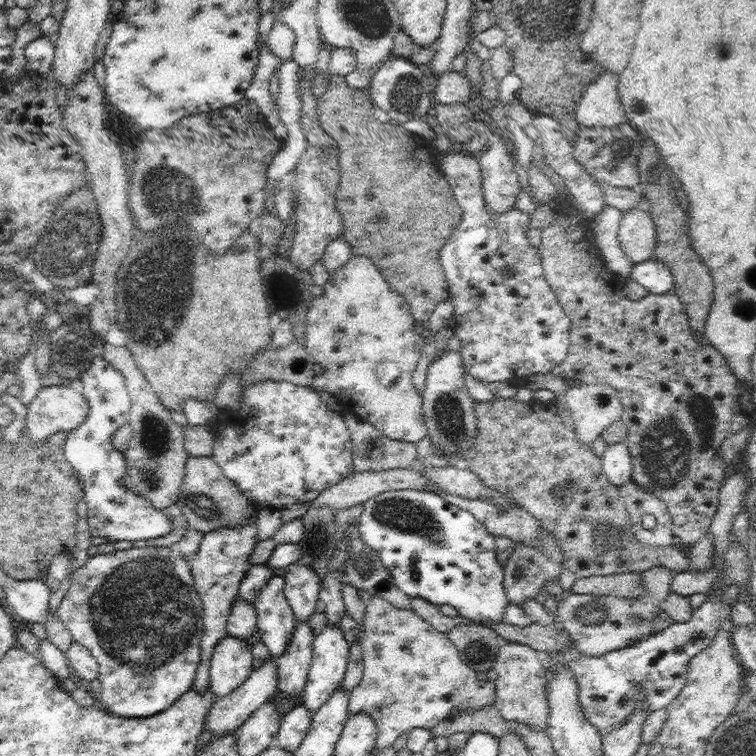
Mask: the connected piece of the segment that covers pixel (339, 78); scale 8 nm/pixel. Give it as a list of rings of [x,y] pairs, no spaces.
[[[332,75],[328,81],[327,91],[324,91],[324,94],[320,97],[320,101],[317,102],[317,108],[321,127],[338,142],[339,152],[341,154],[340,168],[342,174],[340,175],[340,183],[338,183],[340,190],[337,194],[337,208],[340,210],[344,220],[344,237],[350,243],[350,246],[352,246],[352,250],[354,250],[352,255],[370,257],[374,261],[374,264],[376,264],[376,267],[378,267],[380,273],[382,273],[382,277],[390,283],[390,287],[394,291],[398,291],[398,294],[402,295],[402,298],[406,299],[414,320],[424,323],[428,322],[436,305],[449,297],[446,275],[439,259],[440,249],[446,244],[446,241],[450,238],[456,226],[460,224],[463,213],[462,207],[457,203],[453,190],[450,188],[448,181],[441,171],[441,166],[437,159],[438,149],[436,149],[433,142],[424,137],[419,137],[412,132],[408,132],[398,122],[382,123],[374,118],[372,99],[368,96],[367,90],[350,87],[342,75]]]

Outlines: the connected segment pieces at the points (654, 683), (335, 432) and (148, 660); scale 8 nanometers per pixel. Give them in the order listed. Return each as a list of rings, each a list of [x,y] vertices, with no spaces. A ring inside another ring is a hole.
[[[728,581],[726,593],[720,595],[720,601],[706,599],[692,612],[688,622],[674,622],[668,628],[656,632],[650,637],[626,646],[620,650],[612,650],[602,656],[584,656],[578,660],[566,659],[566,667],[574,673],[578,685],[578,702],[582,705],[582,713],[598,729],[599,734],[617,729],[628,719],[636,705],[636,693],[644,691],[648,701],[648,711],[664,708],[678,696],[684,688],[690,660],[714,643],[714,638],[724,620],[731,620],[730,602],[736,603],[738,596],[747,588],[734,581]]]
[[[264,380],[259,384],[251,384],[247,388],[240,387],[236,392],[239,396],[237,411],[230,411],[222,409],[221,415],[218,416],[213,423],[210,423],[209,428],[215,434],[215,442],[213,445],[212,458],[216,460],[216,464],[220,466],[222,472],[230,479],[238,490],[242,492],[258,509],[262,508],[276,508],[286,509],[288,506],[299,503],[310,503],[325,491],[327,488],[338,484],[345,476],[350,475],[354,471],[353,468],[353,445],[351,442],[351,433],[345,424],[341,407],[335,403],[329,403],[323,399],[323,396],[313,388],[298,386],[290,382],[277,382],[276,380]]]
[[[144,546],[141,548],[132,547],[128,550],[117,550],[108,554],[98,554],[89,559],[72,574],[72,583],[68,592],[62,599],[57,610],[60,622],[70,631],[74,642],[82,644],[93,654],[99,666],[97,678],[101,682],[102,691],[97,695],[97,705],[103,709],[108,709],[114,716],[124,716],[126,718],[140,719],[157,715],[170,708],[180,696],[192,689],[198,664],[200,664],[201,638],[204,632],[202,626],[202,599],[194,586],[194,577],[190,570],[189,560],[182,554],[174,554],[168,546]]]

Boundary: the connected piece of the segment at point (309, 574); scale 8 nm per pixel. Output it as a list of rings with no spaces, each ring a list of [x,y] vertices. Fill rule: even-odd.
[[[302,563],[287,566],[284,574],[284,594],[295,621],[307,621],[319,600],[320,577],[314,569]]]

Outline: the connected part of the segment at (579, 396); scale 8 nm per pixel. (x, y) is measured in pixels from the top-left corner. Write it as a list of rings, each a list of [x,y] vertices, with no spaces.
[[[574,382],[568,388],[561,402],[565,403],[573,418],[573,428],[581,444],[593,446],[593,443],[602,435],[614,421],[620,420],[623,405],[618,397],[618,392],[606,383]]]

